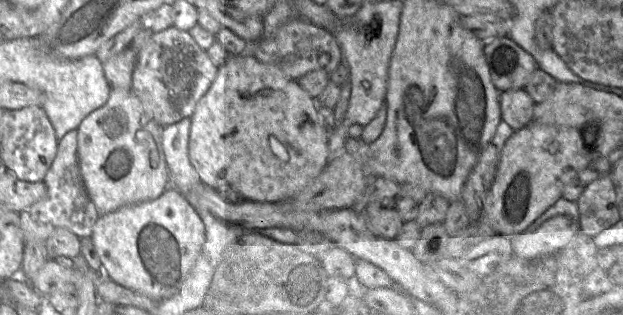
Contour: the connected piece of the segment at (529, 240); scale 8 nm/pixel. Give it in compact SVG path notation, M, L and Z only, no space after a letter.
M566 216L552 217L537 230L511 237L514 256L535 258L557 252L579 233L576 221Z

